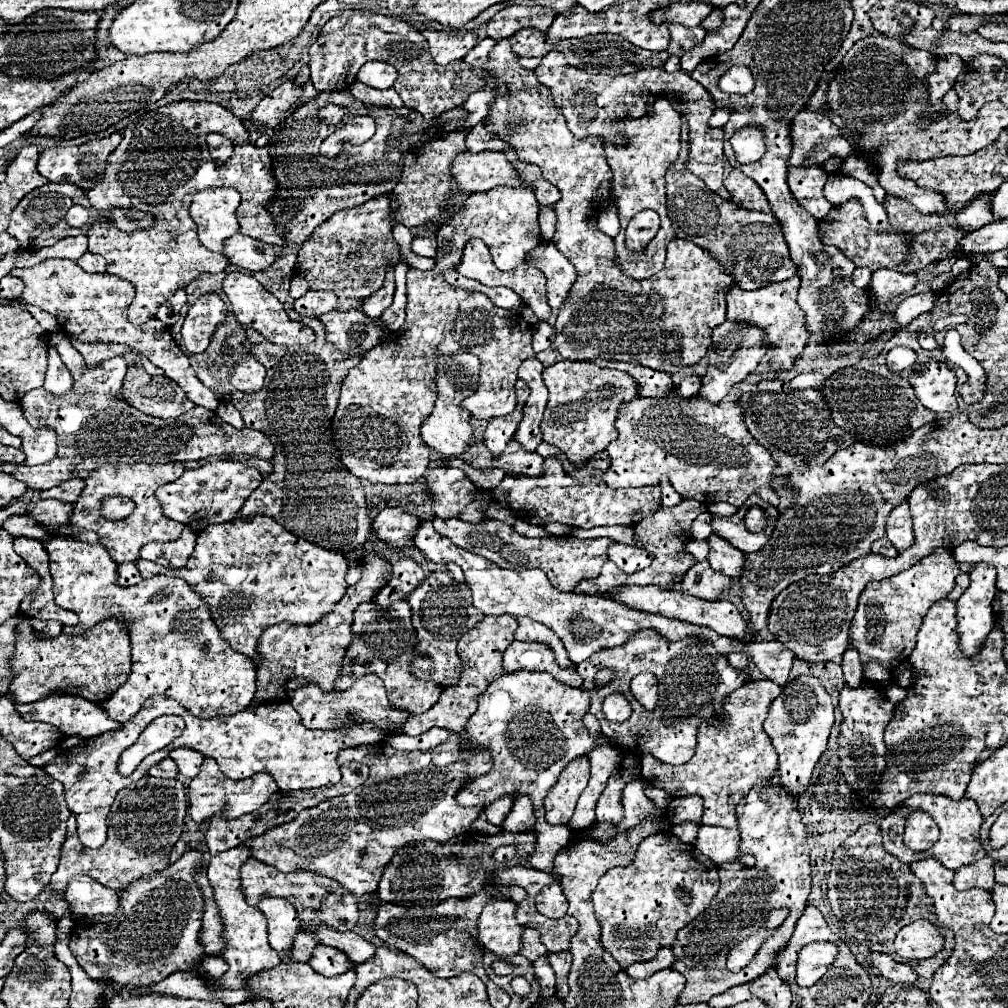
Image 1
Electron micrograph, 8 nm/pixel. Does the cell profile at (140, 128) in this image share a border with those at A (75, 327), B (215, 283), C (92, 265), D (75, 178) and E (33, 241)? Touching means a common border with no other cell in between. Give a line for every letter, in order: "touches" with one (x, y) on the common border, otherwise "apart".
A: touches (132, 299)
B: touches (207, 273)
C: touches (102, 257)
D: touches (106, 164)
E: touches (88, 201)

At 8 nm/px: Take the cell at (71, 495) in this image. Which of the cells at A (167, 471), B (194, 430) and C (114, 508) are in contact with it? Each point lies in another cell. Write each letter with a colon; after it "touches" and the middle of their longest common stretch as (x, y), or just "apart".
A: touches (80, 492)
B: touches (64, 482)
C: apart

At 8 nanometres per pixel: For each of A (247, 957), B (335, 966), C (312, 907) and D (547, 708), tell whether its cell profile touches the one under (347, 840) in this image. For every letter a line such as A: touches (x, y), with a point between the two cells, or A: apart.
A: touches (247, 850)
B: apart
C: touches (305, 870)
D: touches (476, 776)

